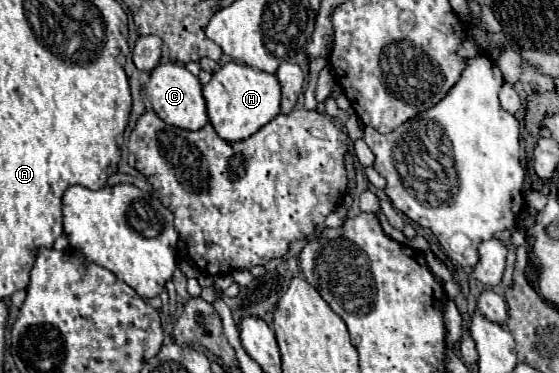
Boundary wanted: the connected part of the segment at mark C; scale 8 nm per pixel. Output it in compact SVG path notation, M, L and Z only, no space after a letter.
M159 63L145 83L145 99L153 107L153 111L167 123L181 129L197 131L207 123L207 109L205 99L201 95L201 83L195 75L191 75L183 63Z

